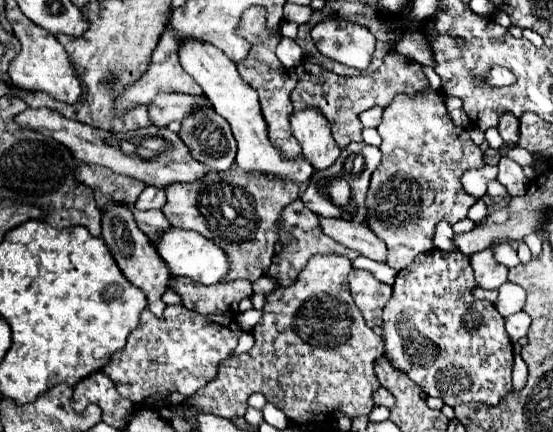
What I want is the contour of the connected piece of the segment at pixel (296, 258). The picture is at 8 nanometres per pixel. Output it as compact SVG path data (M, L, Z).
M295 200L293 204L289 204L285 208L281 222L285 224L285 228L281 228L281 240L277 240L273 262L271 262L271 268L267 270L269 276L277 276L277 280L281 280L281 286L293 284L297 280L299 272L307 266L309 258L315 254L337 254L337 256L345 256L349 260L355 260L359 256L359 252L353 252L353 250L341 246L339 242L333 242L329 236L325 236L319 228L317 216L313 212L309 212L309 208L305 208L305 204L301 200Z

